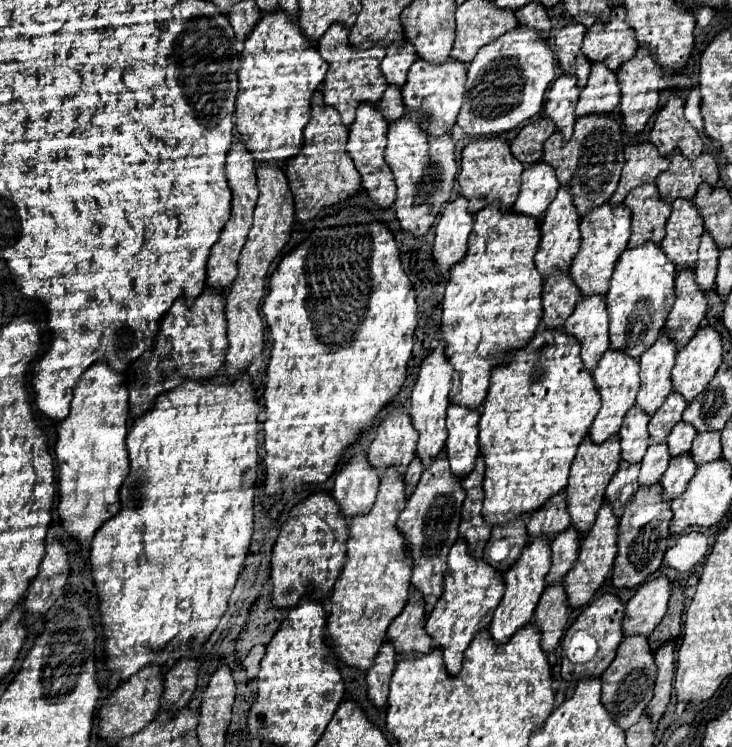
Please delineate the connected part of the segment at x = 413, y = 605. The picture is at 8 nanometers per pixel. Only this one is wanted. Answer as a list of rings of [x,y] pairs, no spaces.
[[[414,588],[404,610],[392,620],[386,638],[394,644],[398,658],[404,652],[426,654],[434,646],[432,636],[428,636],[426,632],[426,608],[424,606],[426,606],[424,596],[420,596],[420,592]]]

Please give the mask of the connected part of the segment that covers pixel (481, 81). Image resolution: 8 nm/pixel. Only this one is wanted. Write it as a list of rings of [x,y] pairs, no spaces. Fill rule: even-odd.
[[[524,24],[506,32],[480,48],[472,64],[468,64],[468,82],[464,102],[458,114],[460,128],[472,136],[496,136],[518,128],[524,120],[540,112],[546,88],[556,76],[556,56],[538,30]]]

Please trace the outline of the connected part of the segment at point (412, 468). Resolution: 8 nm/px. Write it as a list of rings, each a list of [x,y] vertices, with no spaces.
[[[416,456],[416,458],[410,462],[408,470],[406,470],[406,484],[408,484],[408,488],[406,488],[406,496],[410,496],[410,492],[412,492],[414,486],[418,484],[420,474],[422,474],[422,462],[420,462],[420,458]]]

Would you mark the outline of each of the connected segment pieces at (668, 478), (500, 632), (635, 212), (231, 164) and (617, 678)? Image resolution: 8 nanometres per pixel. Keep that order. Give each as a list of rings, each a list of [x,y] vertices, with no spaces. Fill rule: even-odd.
[[[686,452],[684,456],[674,456],[670,460],[668,470],[660,478],[660,484],[664,488],[664,498],[672,500],[672,498],[680,496],[684,492],[688,480],[694,476],[694,472],[696,472],[696,464],[694,464],[690,452]]]
[[[530,540],[520,558],[506,570],[504,574],[504,596],[494,612],[494,618],[492,618],[492,624],[490,624],[490,632],[494,636],[496,642],[508,642],[510,636],[520,630],[524,624],[528,624],[532,620],[532,614],[534,614],[534,608],[540,600],[540,594],[546,586],[546,574],[548,574],[548,568],[550,568],[550,562],[552,562],[552,548],[550,548],[550,540]]]
[[[642,184],[634,188],[624,204],[632,210],[632,236],[628,248],[640,246],[648,240],[660,242],[664,238],[664,226],[670,216],[670,204],[664,204],[656,196],[656,184]]]
[[[234,136],[234,142],[232,142],[230,152],[228,152],[228,160],[226,160],[226,176],[228,176],[228,186],[232,190],[232,214],[230,214],[230,220],[226,222],[226,226],[222,228],[218,242],[212,246],[210,260],[208,260],[208,272],[206,272],[208,286],[226,290],[232,284],[232,280],[236,278],[238,256],[240,256],[240,250],[246,242],[246,236],[248,236],[248,230],[252,224],[252,212],[254,212],[256,198],[258,198],[254,170],[256,170],[256,162],[252,160],[252,152],[248,152],[244,148],[244,144],[240,144],[240,136]]]
[[[640,634],[626,636],[618,646],[618,654],[614,662],[602,674],[602,702],[606,710],[612,714],[612,718],[624,730],[636,724],[640,714],[646,710],[648,702],[652,700],[654,680],[656,680],[656,664],[654,664],[654,654],[648,646],[648,638]]]

